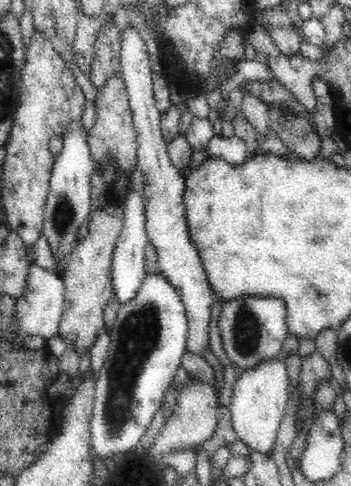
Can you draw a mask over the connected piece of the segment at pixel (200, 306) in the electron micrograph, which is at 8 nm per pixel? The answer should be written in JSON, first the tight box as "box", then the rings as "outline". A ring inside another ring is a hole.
{"box":[120,26,212,354],"outline":[[[128,26],[122,30],[120,64],[123,79],[129,94],[134,126],[137,129],[137,164],[143,168],[146,177],[146,230],[158,255],[158,266],[162,274],[177,287],[185,302],[189,317],[189,334],[186,350],[192,354],[203,354],[209,344],[210,302],[212,302],[212,287],[206,276],[201,254],[189,233],[189,222],[186,218],[185,203],[186,182],[184,175],[173,165],[167,151],[167,144],[160,131],[161,113],[154,101],[154,80],[152,66],[148,59],[148,48],[142,40],[136,26]]]}

